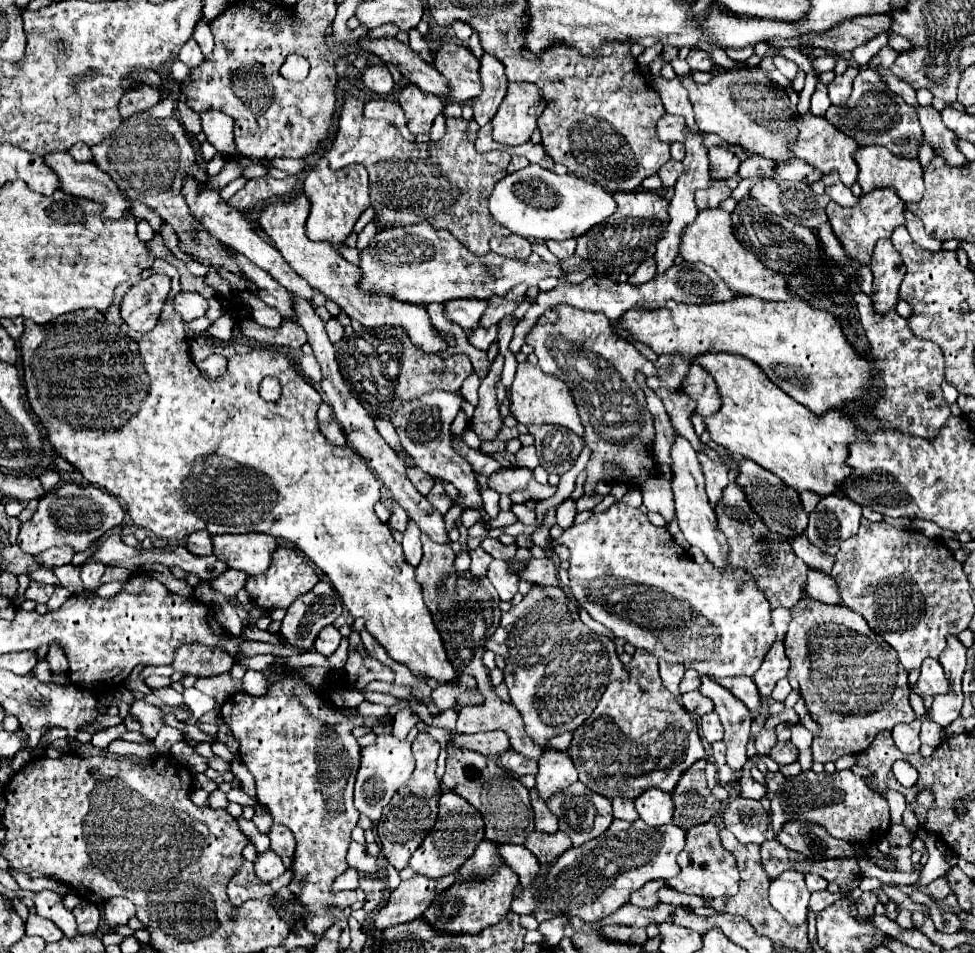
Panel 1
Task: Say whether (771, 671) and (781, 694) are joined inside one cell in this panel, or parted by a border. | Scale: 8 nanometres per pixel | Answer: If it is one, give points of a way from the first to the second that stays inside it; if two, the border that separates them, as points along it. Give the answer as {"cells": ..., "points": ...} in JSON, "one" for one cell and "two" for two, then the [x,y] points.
{"cells":"two","points":[[770,700],[771,694],[773,693],[773,690],[775,689],[777,682],[779,682],[779,680],[782,680],[783,678],[787,679]]}

